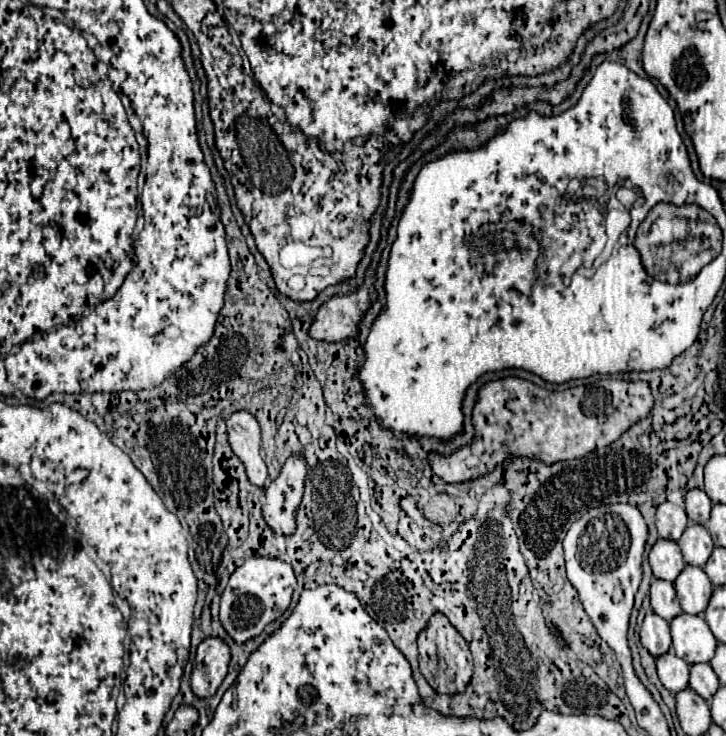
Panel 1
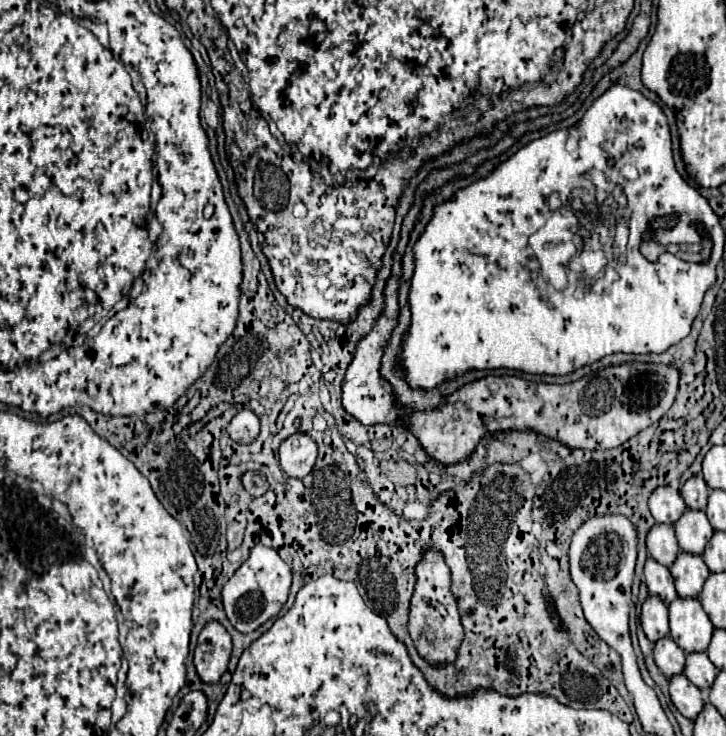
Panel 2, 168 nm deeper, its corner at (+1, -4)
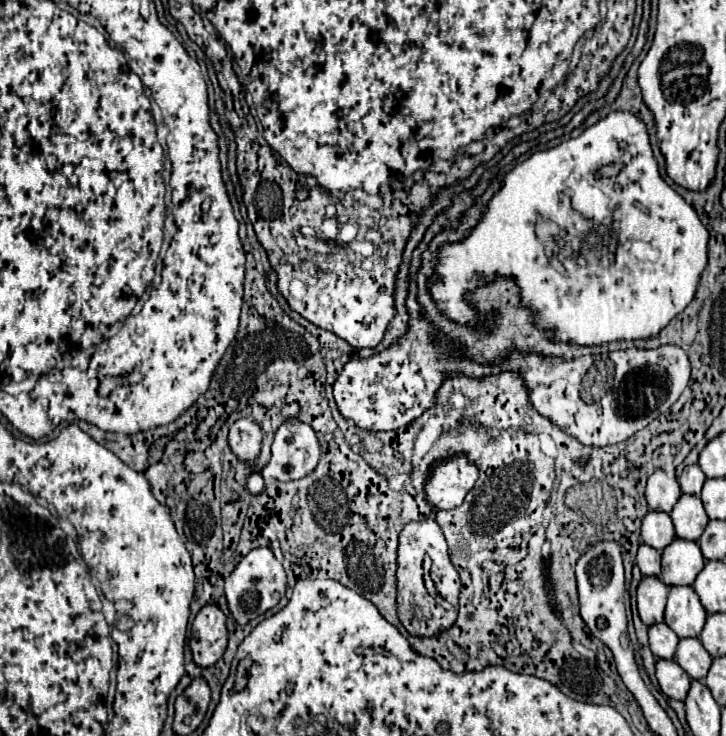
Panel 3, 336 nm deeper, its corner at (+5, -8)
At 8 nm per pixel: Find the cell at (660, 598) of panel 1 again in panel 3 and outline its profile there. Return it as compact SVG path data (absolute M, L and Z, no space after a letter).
M642 544L638 548L638 556L636 556L636 564L642 572L644 578L654 576L660 578L662 576L662 568L660 568L660 552L656 552L654 548L648 548L646 544Z

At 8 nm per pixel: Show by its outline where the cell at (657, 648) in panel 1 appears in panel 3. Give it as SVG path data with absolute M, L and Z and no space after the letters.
M642 578L638 586L638 614L646 626L660 624L664 620L664 604L668 586L658 578Z

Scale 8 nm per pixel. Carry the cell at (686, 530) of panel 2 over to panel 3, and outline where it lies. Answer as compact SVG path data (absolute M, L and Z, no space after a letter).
M682 496L676 508L670 512L670 518L674 524L676 536L680 540L690 540L690 542L700 540L708 524L708 516L698 496Z

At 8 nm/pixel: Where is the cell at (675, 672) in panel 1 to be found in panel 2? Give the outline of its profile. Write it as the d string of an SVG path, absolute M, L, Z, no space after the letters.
M666 636L664 640L656 640L654 660L666 678L680 674L684 670L684 658L684 650L670 636Z

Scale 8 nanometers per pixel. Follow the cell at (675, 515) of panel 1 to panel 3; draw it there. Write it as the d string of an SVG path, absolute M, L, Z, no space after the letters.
M654 472L648 478L646 486L646 502L650 512L666 512L670 514L674 504L680 500L682 492L678 486L678 480L666 472Z

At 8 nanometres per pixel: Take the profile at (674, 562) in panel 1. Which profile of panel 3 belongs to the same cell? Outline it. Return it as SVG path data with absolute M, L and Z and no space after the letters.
M648 512L642 520L642 542L662 552L676 538L672 520L666 512Z

